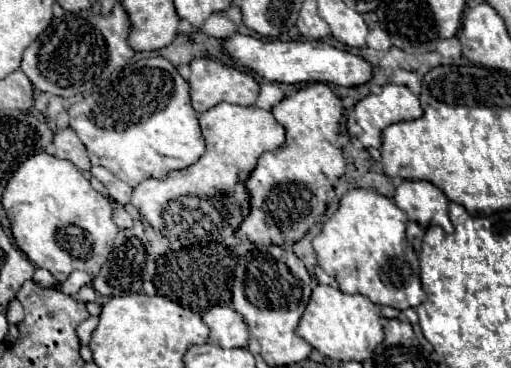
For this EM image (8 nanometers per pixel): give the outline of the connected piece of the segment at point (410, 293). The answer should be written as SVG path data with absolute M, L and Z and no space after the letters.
M353 188L341 202L337 212L323 224L323 230L313 238L313 250L319 266L337 280L339 290L345 294L363 294L373 304L393 306L397 310L415 308L425 300L425 292L419 280L419 258L405 238L407 214L387 196L375 188Z

